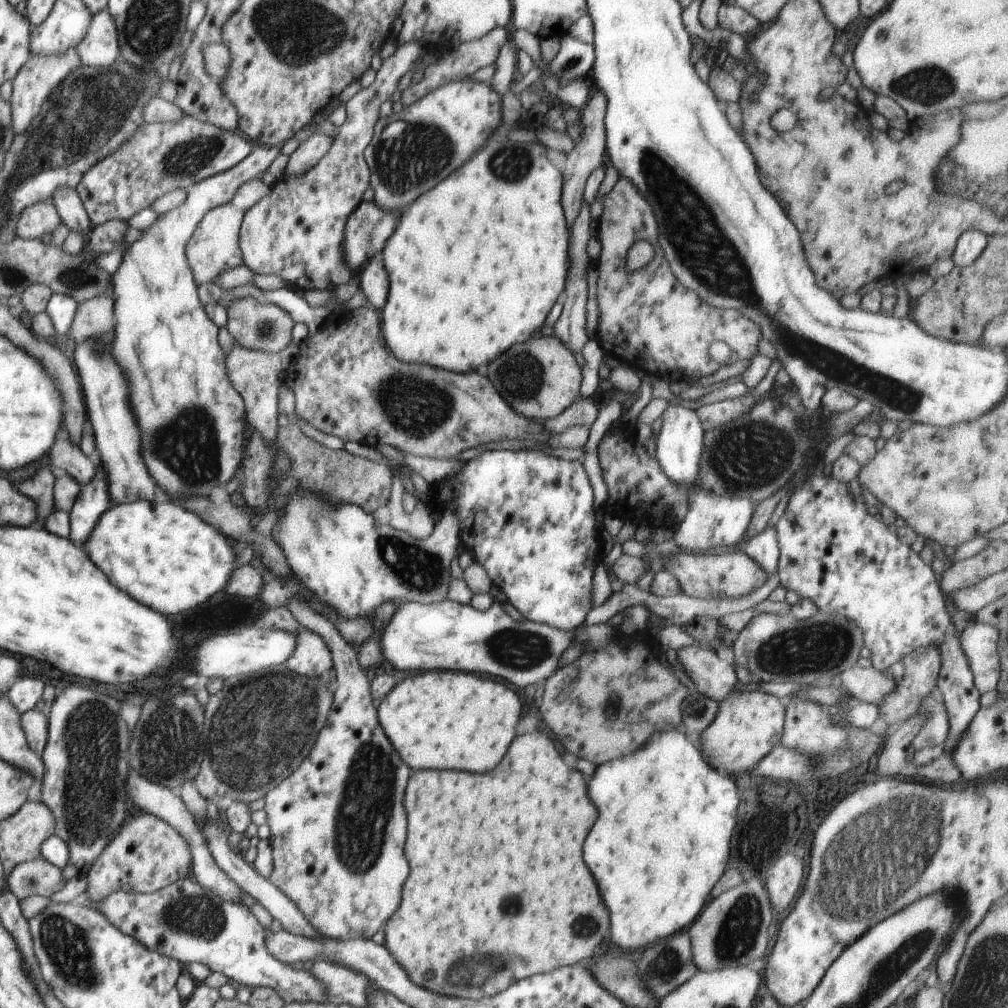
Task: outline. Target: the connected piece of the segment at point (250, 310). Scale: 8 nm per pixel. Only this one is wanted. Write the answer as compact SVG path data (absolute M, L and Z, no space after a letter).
M246 297L233 301L226 309L227 323L224 328L228 328L242 348L276 354L291 343L292 328L296 323L289 312L282 310L278 305L254 297Z

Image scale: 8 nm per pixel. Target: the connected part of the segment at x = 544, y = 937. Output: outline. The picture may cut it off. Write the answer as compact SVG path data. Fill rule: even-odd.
M544 726L522 734L522 736L516 736L516 740L510 744L498 768L494 768L492 772L484 776L470 774L470 772L458 772L458 770L419 770L413 771L407 782L403 805L408 822L408 838L406 838L404 854L406 854L406 860L410 862L410 876L404 883L398 910L386 921L384 944L414 984L442 993L442 996L469 997L474 1000L491 997L506 990L516 981L538 973L547 973L566 965L573 965L580 960L588 960L594 954L594 948L603 942L610 928L610 914L606 912L598 886L582 858L582 844L598 816L596 808L588 800L586 782L578 770L566 766L566 762L562 760L560 752L556 750L556 744ZM528 774L542 774L544 780L534 780ZM474 956L486 956L486 960L490 960L490 964L494 966L492 974L459 975L467 973L462 972L466 970L466 967L474 968L469 961L466 961L474 960Z

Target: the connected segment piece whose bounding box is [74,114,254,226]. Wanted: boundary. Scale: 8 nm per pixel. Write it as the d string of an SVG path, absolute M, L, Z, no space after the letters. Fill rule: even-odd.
M185 114L177 123L144 121L124 144L118 146L114 154L90 167L74 189L93 226L113 220L126 221L142 209L150 207L156 198L160 198L176 186L187 187L215 174L226 172L241 163L252 152L253 146L248 138L202 122L192 115Z

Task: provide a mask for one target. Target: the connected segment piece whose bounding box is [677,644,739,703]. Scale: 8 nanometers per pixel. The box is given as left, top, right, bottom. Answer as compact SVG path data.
M694 644L684 646L677 650L678 662L681 668L689 674L692 682L696 684L698 693L714 699L718 703L724 700L728 695L734 692L734 685L739 681L736 677L735 668L733 664L728 663L726 660L719 658L712 649L701 648Z

